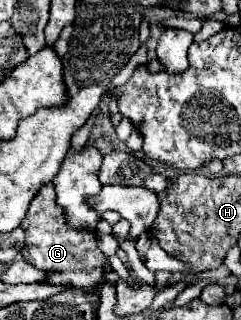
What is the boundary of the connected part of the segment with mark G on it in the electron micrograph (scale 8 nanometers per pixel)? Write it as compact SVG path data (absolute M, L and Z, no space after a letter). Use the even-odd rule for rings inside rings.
M52 183L42 187L42 191L38 191L38 195L32 199L26 219L22 221L20 227L26 231L26 245L22 249L22 257L26 263L30 263L36 269L42 269L46 273L44 283L74 287L74 289L82 289L86 293L96 291L96 287L102 281L104 263L106 263L104 253L98 249L96 231L74 229L66 223L64 211L56 203Z

